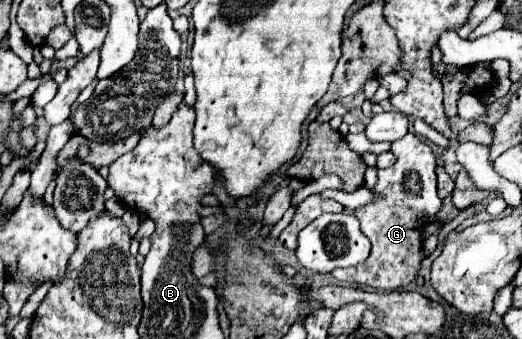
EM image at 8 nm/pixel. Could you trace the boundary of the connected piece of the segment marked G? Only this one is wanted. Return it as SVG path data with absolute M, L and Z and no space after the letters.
M408 133L400 141L394 141L390 151L396 157L396 163L388 169L378 169L378 183L374 187L384 195L384 201L374 201L356 209L360 229L372 243L370 257L356 267L332 271L338 281L368 285L378 291L394 291L398 287L408 287L414 281L424 259L420 237L422 221L416 213L436 215L442 205L436 193L436 155L432 149L416 133Z

